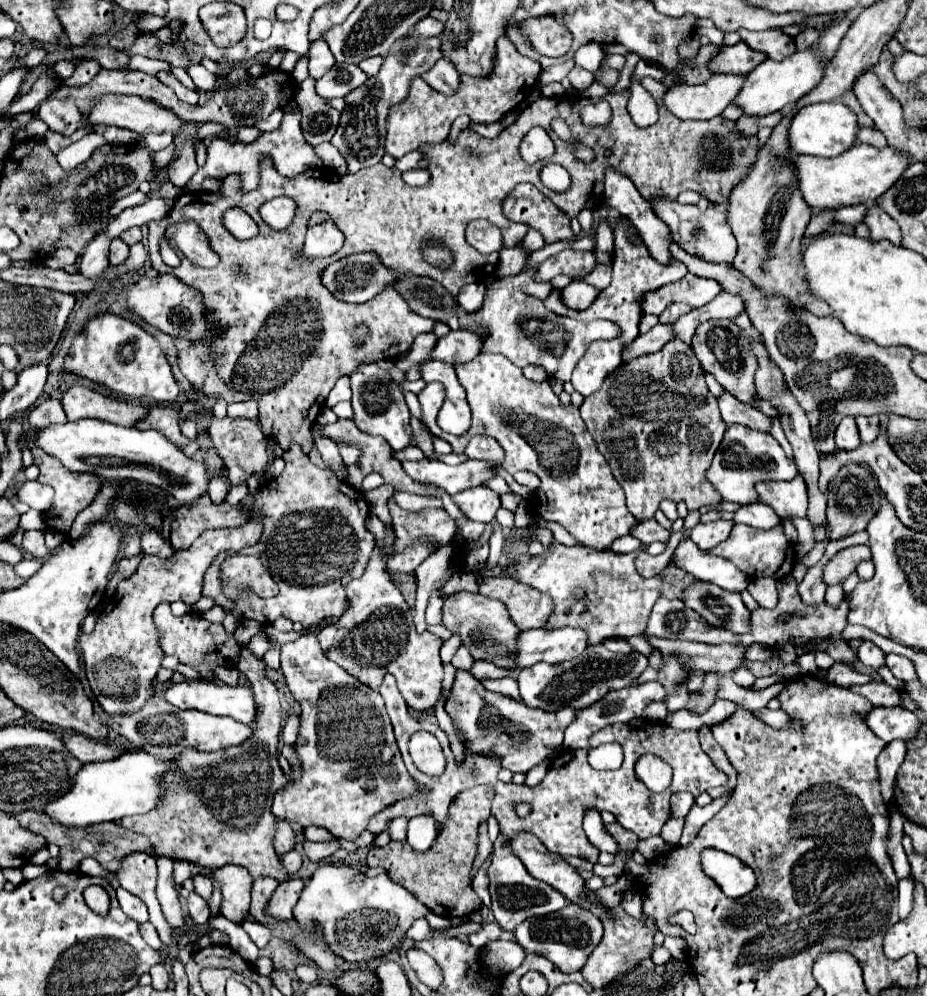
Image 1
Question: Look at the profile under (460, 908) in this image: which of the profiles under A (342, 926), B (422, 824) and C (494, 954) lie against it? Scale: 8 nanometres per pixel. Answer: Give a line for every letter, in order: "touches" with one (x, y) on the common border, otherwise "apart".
A: touches (408, 890)
B: touches (425, 850)
C: apart

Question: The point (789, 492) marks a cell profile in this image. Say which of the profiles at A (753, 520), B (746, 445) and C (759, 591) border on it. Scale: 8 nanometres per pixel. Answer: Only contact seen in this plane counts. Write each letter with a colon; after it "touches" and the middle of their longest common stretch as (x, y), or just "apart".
A: touches (772, 509)
B: touches (767, 480)
C: apart

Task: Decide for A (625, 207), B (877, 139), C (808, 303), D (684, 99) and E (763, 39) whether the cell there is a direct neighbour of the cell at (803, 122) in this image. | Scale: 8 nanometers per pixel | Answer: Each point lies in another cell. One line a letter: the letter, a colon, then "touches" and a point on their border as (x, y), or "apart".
A: apart
B: touches (856, 135)
C: touches (787, 133)
D: apart
E: apart

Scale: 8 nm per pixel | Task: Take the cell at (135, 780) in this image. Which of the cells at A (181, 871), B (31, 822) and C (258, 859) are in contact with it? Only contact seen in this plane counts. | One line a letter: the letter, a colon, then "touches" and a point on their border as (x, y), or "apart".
A: apart
B: touches (73, 827)
C: touches (138, 813)

